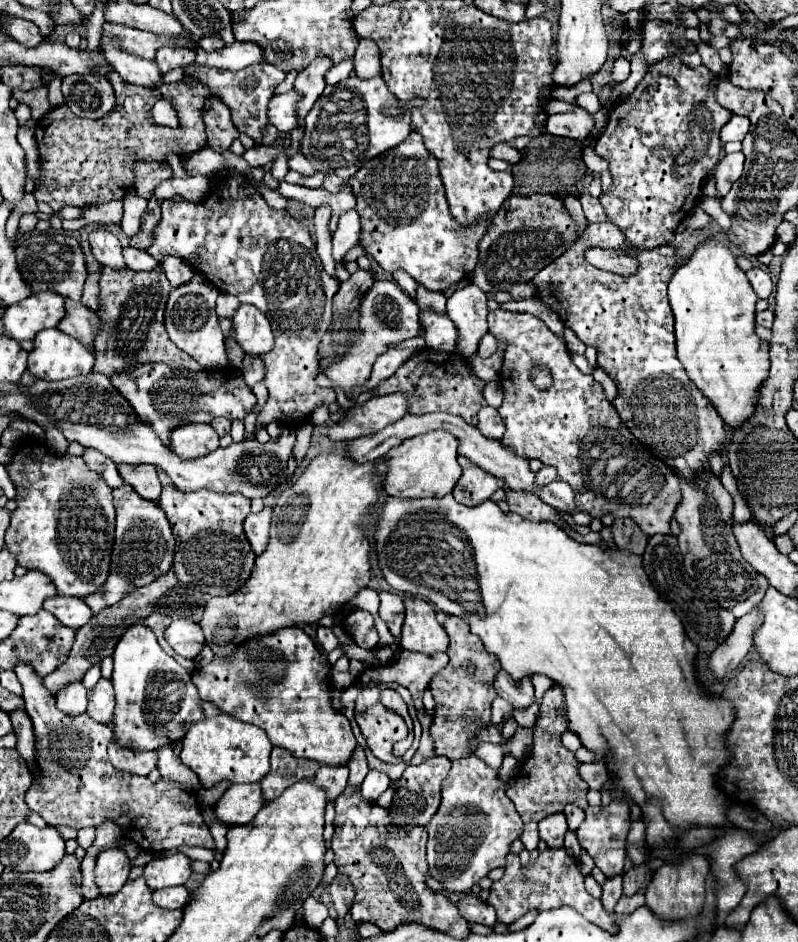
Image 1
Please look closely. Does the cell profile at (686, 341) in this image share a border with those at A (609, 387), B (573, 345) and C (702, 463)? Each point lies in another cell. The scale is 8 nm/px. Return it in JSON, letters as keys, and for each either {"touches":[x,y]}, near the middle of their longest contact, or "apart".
{"A":"apart","B":"apart","C":{"touches":[680,360]}}

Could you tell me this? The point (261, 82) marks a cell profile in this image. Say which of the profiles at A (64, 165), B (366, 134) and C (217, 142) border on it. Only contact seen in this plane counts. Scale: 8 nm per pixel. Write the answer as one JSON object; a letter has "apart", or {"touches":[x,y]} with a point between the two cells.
{"A":{"touches":[199,80]},"B":"apart","C":{"touches":[230,112]}}

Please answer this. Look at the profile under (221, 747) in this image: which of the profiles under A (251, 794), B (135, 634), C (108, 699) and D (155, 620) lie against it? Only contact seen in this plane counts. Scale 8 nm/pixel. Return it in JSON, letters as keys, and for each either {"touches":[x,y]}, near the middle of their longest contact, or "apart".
{"A":{"touches":[245,783]},"B":{"touches":[191,726]},"C":"apart","D":"apart"}

